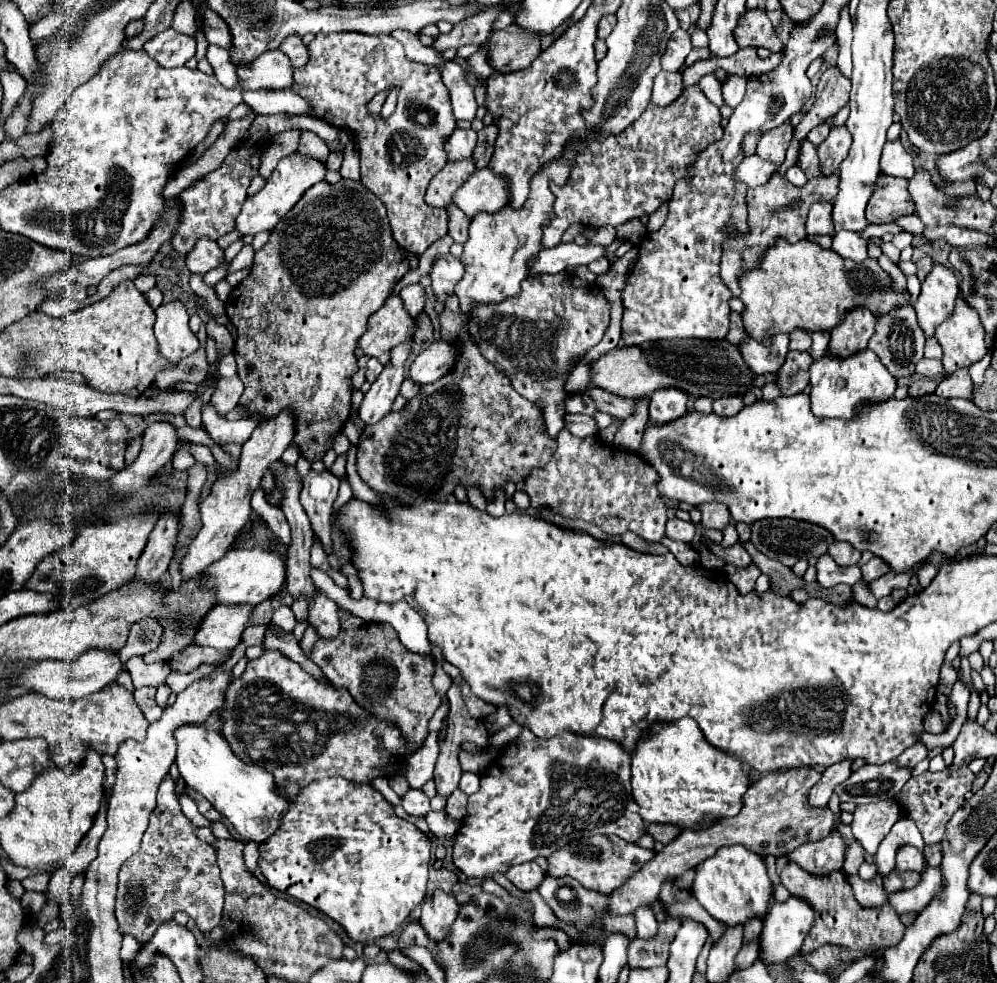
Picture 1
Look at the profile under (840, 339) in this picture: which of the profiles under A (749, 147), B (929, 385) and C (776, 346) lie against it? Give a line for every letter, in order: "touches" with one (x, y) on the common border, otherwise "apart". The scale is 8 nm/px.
A: apart
B: apart
C: apart

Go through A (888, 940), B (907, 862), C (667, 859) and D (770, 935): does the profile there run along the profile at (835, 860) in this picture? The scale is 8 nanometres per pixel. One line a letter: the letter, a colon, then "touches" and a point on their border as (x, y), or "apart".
A: touches (812, 872)
B: apart
C: touches (810, 841)
D: apart

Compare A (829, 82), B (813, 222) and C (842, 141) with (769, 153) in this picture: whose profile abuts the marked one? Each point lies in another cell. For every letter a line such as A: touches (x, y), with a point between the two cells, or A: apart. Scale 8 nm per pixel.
A: touches (787, 148)
B: apart
C: apart

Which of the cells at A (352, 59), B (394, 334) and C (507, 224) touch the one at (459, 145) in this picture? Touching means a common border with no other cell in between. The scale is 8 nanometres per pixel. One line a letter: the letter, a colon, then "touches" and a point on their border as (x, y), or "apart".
A: touches (445, 143)
B: apart
C: apart

